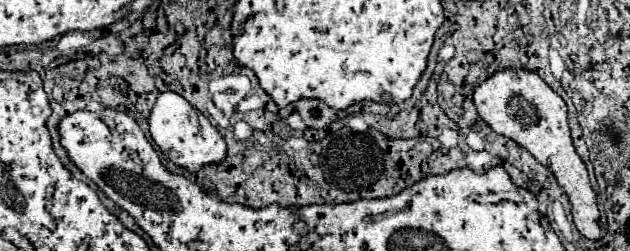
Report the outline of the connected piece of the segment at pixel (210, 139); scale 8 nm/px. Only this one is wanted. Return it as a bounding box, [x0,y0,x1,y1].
[150,92,226,172]

